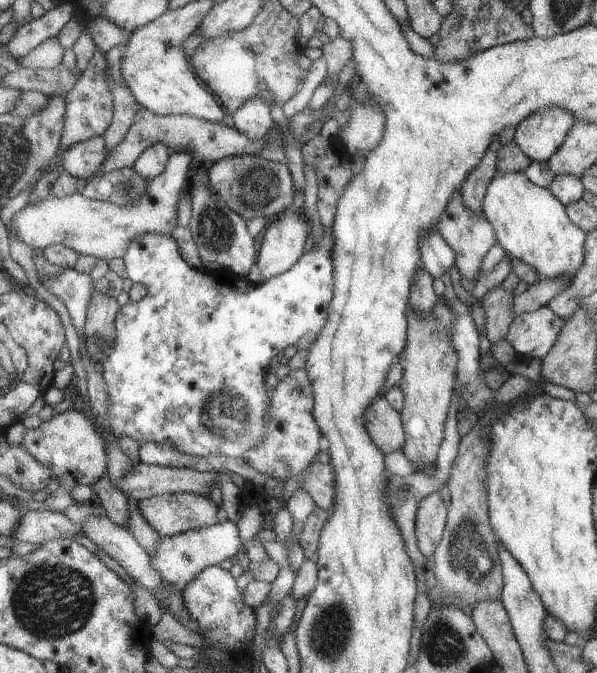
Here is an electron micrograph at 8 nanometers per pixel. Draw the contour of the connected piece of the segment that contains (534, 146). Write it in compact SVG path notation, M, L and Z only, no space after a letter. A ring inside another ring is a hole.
M554 107L538 109L519 122L512 140L529 161L546 162L575 124L570 112Z

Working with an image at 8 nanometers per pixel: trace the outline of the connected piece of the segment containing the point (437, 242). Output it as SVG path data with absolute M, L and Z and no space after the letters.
M436 229L423 234L419 246L421 246L419 254L422 259L422 270L429 272L433 279L443 276L454 265L454 250L451 250Z

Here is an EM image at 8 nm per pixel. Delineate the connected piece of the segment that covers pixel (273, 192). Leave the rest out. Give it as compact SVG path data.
M236 155L217 160L214 164L209 164L207 169L211 194L215 194L215 198L245 221L256 216L271 220L283 213L293 202L293 182L283 163L270 162L253 155Z

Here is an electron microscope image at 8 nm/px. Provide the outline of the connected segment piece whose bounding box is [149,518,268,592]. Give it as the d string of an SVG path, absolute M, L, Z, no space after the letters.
M224 518L217 524L197 527L179 534L159 538L155 554L149 556L149 564L169 586L173 586L175 590L182 592L183 588L203 568L215 565L225 558L231 558L239 550L243 550L247 560L255 562L255 564L261 564L261 562L265 562L265 558L268 558L267 553L263 550L263 544L261 544L258 538L253 537L251 540L247 540L247 542L241 542L241 538L238 537L236 524Z

